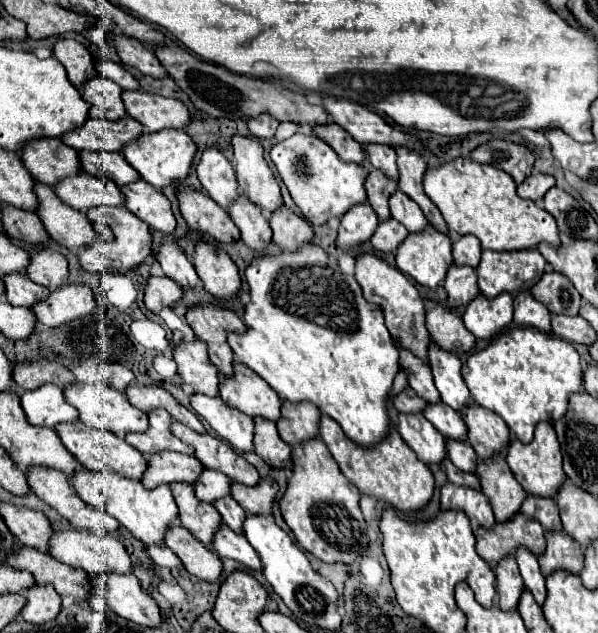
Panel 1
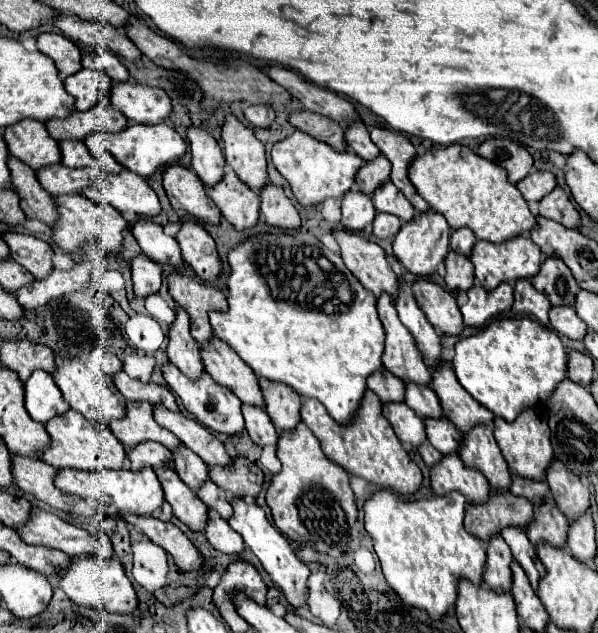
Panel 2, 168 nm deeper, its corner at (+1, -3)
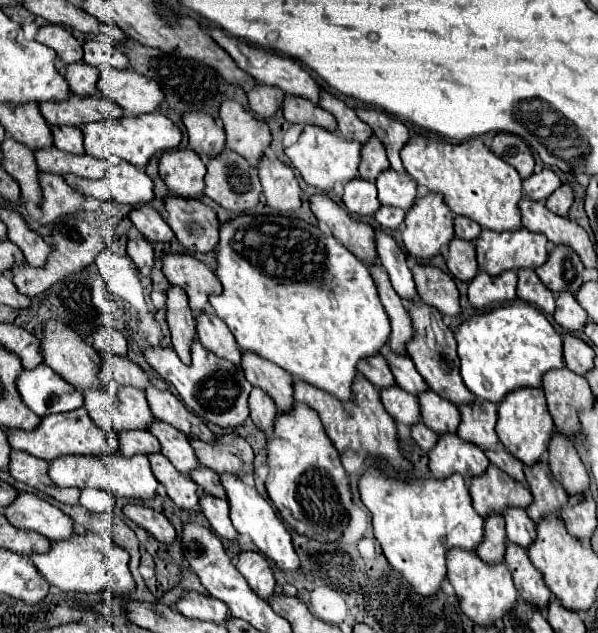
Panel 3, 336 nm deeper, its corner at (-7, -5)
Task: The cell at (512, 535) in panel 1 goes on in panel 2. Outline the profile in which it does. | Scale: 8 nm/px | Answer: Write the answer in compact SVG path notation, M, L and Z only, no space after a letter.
M490 492L490 500L482 506L468 506L464 528L482 542L490 542L492 536L504 528L528 528L534 520L534 504L512 492Z

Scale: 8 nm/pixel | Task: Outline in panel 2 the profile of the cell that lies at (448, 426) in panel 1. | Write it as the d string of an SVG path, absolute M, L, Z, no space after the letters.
M406 384L406 400L404 400L420 418L442 418L442 408L436 392L432 388L422 388L416 384Z

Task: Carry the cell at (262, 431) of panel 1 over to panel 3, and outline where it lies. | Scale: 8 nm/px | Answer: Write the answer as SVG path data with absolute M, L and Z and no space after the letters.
M252 388L250 392L250 398L248 398L248 404L250 404L250 418L254 420L254 424L260 428L260 430L268 430L272 428L274 424L274 418L278 414L272 398L260 390L260 388Z

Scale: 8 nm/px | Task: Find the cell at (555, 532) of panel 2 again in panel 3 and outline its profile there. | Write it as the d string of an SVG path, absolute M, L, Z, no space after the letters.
M546 456L542 460L538 460L534 466L526 466L524 468L526 474L526 482L530 486L532 492L532 504L526 508L528 516L538 522L538 518L542 514L548 512L556 512L566 504L566 490L562 490L562 484L558 484L558 480L552 476L550 466L546 462Z

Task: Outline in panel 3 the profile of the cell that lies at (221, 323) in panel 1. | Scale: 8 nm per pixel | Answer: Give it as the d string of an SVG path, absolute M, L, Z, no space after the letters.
M178 252L164 254L162 272L170 284L184 288L194 314L206 310L208 296L218 294L218 290L222 290L214 272L204 262L196 260L190 254L178 254Z

